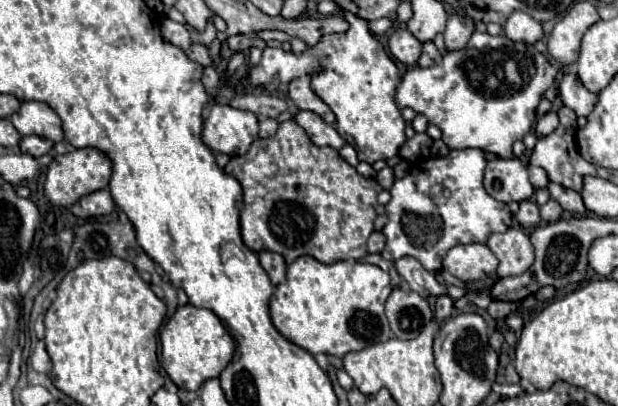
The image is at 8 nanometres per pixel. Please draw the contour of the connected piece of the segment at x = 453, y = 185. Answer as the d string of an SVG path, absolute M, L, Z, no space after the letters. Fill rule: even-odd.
M453 149L445 157L435 157L429 161L423 161L419 165L413 165L409 173L395 181L391 187L391 201L387 203L387 225L383 227L383 235L387 237L387 245L383 249L383 257L389 261L395 261L399 257L415 257L427 271L437 273L441 271L441 261L445 253L455 245L467 245L467 243L485 243L491 233L503 233L511 225L511 213L509 207L501 201L495 201L485 189L483 189L483 169L487 165L487 157L481 149ZM439 183L451 191L451 197L447 203L437 205L431 199L431 187Z

